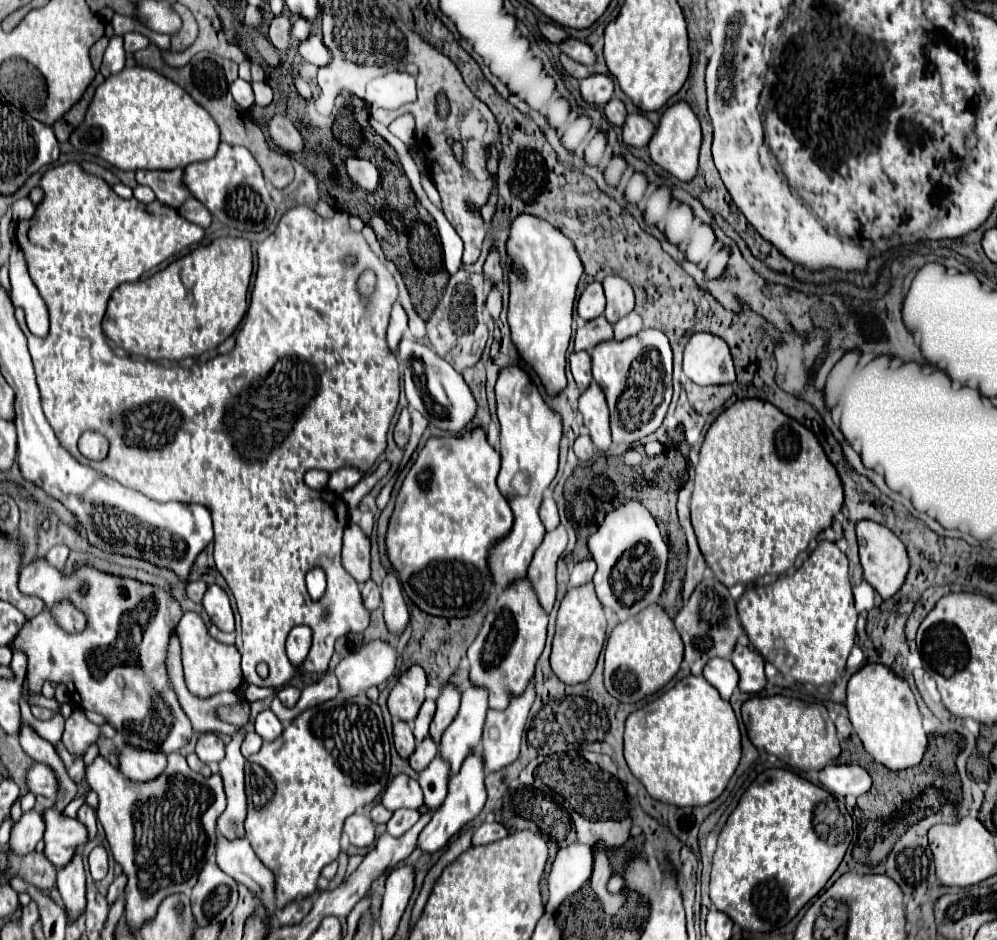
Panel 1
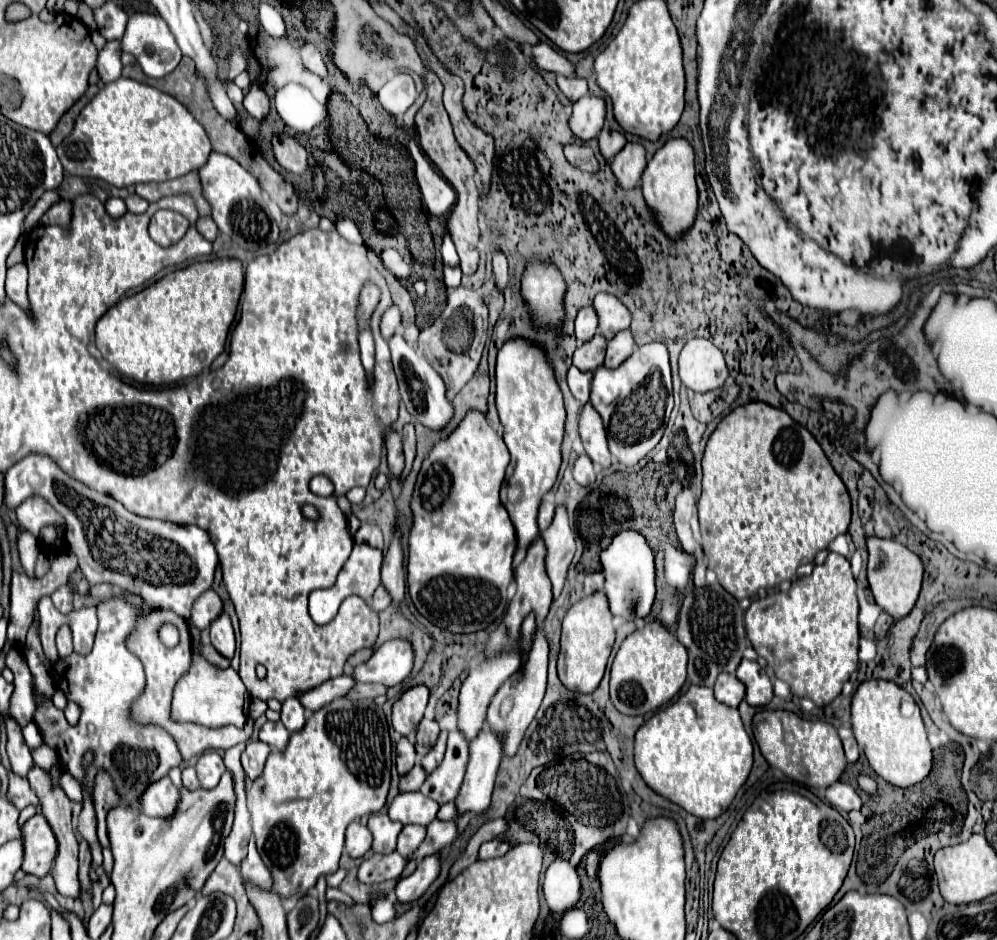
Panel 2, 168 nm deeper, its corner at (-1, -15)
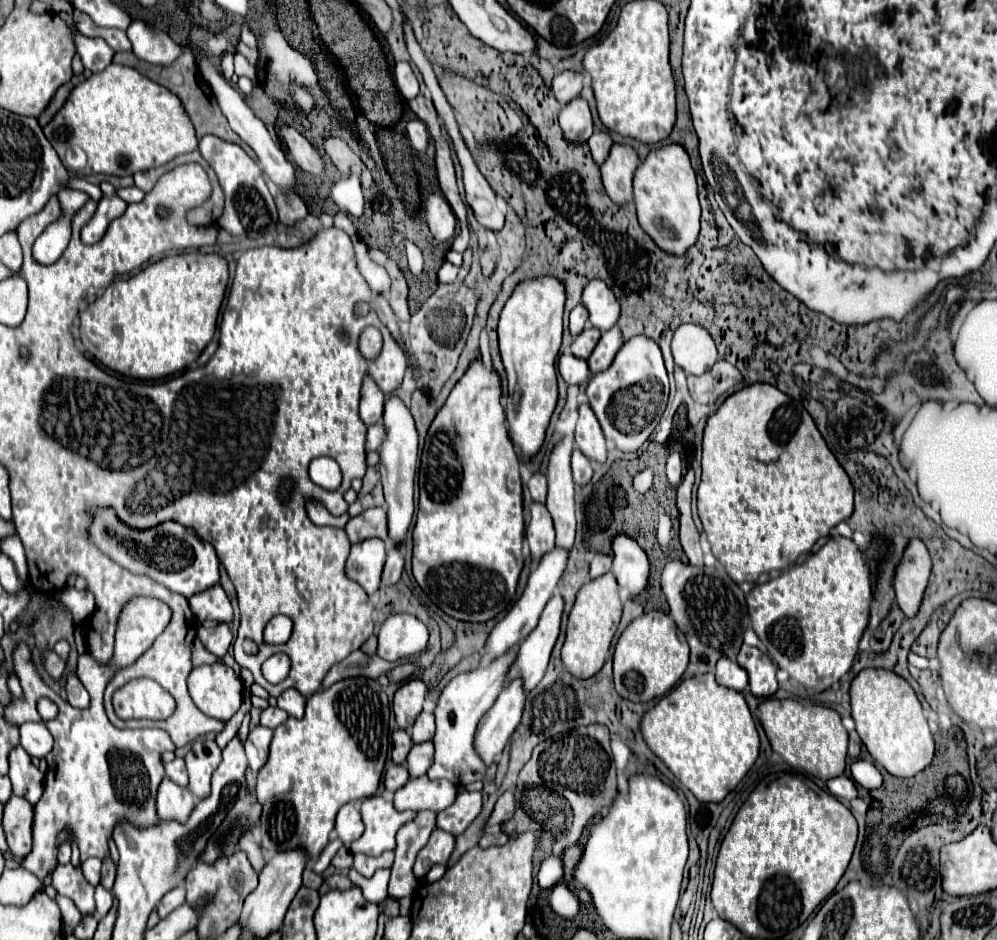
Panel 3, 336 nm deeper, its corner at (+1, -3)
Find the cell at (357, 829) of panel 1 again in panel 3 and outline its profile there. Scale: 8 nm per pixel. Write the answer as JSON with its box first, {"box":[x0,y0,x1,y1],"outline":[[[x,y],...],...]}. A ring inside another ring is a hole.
{"box":[335,802,363,846],"outline":[[[349,802],[337,812],[335,830],[337,830],[337,836],[343,840],[345,846],[349,846],[353,840],[357,840],[361,836],[363,820],[361,820],[361,814],[359,814],[355,804]]]}

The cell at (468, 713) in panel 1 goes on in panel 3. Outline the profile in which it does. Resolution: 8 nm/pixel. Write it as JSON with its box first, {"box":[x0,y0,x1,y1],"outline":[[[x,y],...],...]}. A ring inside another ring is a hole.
{"box":[487,546,569,658],"outline":[[[555,546],[553,550],[549,550],[541,560],[539,564],[531,570],[529,574],[529,582],[527,582],[527,588],[523,592],[523,596],[515,602],[515,606],[507,612],[507,616],[493,628],[489,640],[487,640],[487,652],[495,658],[495,656],[501,656],[501,652],[507,652],[513,644],[519,644],[523,638],[529,636],[529,632],[537,626],[537,620],[545,608],[545,604],[549,602],[549,598],[555,594],[555,588],[557,588],[557,582],[561,580],[565,568],[567,568],[567,560],[569,560],[569,550],[561,548],[561,546]]]}

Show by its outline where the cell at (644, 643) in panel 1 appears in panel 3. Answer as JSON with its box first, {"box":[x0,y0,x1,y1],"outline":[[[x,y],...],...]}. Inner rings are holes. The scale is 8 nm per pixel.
{"box":[613,610,689,702],"outline":[[[653,610],[635,618],[619,636],[613,654],[615,690],[619,696],[631,702],[649,702],[667,694],[683,676],[689,664],[689,646],[677,636],[673,618],[665,612]]]}

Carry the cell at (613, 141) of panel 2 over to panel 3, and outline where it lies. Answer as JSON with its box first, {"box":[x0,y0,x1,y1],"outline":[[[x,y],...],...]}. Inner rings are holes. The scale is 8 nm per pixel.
{"box":[589,132,613,164],"outline":[[[595,132],[591,138],[589,138],[589,148],[591,148],[591,156],[595,160],[595,164],[603,164],[609,156],[609,150],[613,146],[611,142],[611,136],[607,132]]]}

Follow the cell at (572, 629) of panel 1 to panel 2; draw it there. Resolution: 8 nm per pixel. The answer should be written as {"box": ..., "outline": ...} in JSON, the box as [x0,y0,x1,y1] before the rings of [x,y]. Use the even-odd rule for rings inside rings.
{"box":[557,592,615,694],"outline":[[[595,592],[569,608],[567,616],[563,618],[561,652],[557,660],[557,674],[565,688],[581,694],[591,694],[599,686],[607,666],[607,658],[615,642],[615,630],[611,618],[613,616],[607,608],[607,598],[603,596],[603,592]]]}

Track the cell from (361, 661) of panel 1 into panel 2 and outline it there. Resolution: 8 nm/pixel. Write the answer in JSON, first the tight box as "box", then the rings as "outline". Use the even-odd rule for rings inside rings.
{"box":[351,640,413,688],"outline":[[[389,640],[375,648],[373,656],[359,664],[351,678],[355,682],[383,684],[387,688],[403,682],[413,668],[413,648],[407,640]]]}

